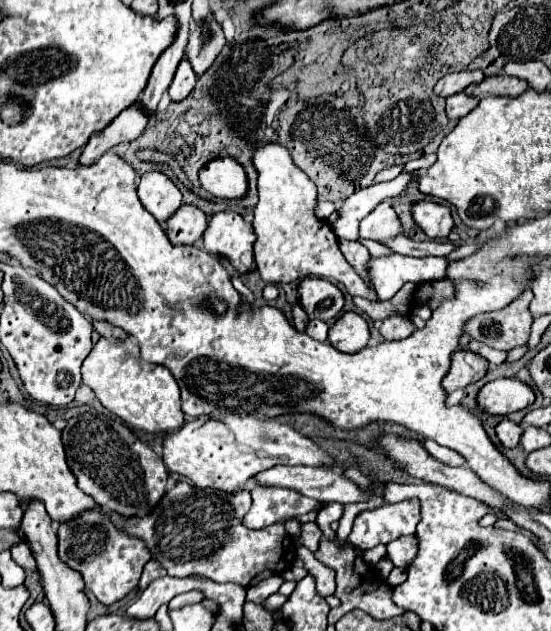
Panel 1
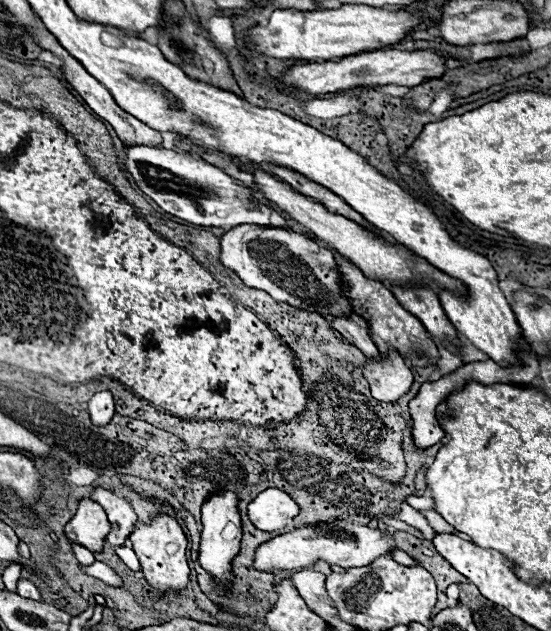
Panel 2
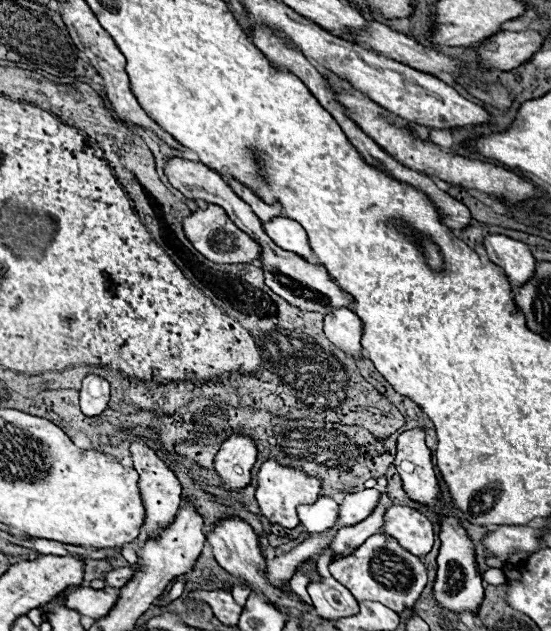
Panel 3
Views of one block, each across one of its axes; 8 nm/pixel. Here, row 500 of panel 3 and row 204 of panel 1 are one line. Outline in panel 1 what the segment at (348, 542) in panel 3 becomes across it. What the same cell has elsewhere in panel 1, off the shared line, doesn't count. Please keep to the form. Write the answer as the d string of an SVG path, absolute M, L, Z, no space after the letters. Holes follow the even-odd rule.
M382 202L360 222L360 238L394 238L400 230L400 218L388 202Z

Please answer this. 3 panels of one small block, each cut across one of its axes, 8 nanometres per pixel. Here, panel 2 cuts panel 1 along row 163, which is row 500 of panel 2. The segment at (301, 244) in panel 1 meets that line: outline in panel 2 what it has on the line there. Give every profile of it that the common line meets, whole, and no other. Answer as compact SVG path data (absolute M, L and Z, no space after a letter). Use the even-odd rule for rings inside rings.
M266 488L248 504L248 518L262 532L282 530L296 514L298 504L278 488Z

